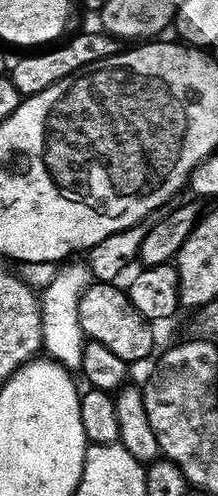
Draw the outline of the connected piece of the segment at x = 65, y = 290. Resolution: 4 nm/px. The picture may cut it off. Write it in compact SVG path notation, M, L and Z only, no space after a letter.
M79 258L60 263L56 268L59 269L56 270L55 277L48 282L47 289L39 296L39 317L43 335L42 351L50 359L56 360L61 367L79 370L82 366L85 337L81 330L81 322L77 318L77 306L81 302L81 294L93 283L92 272Z

